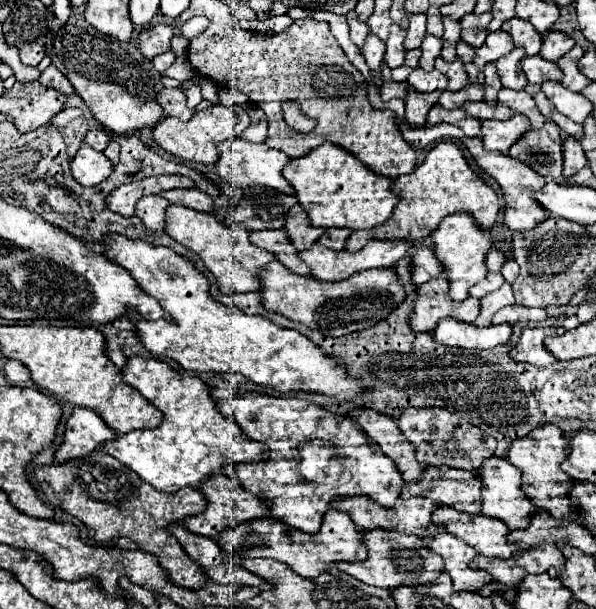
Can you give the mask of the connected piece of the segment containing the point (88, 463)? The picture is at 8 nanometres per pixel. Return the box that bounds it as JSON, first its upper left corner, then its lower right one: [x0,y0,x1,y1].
[33,450,207,590]

